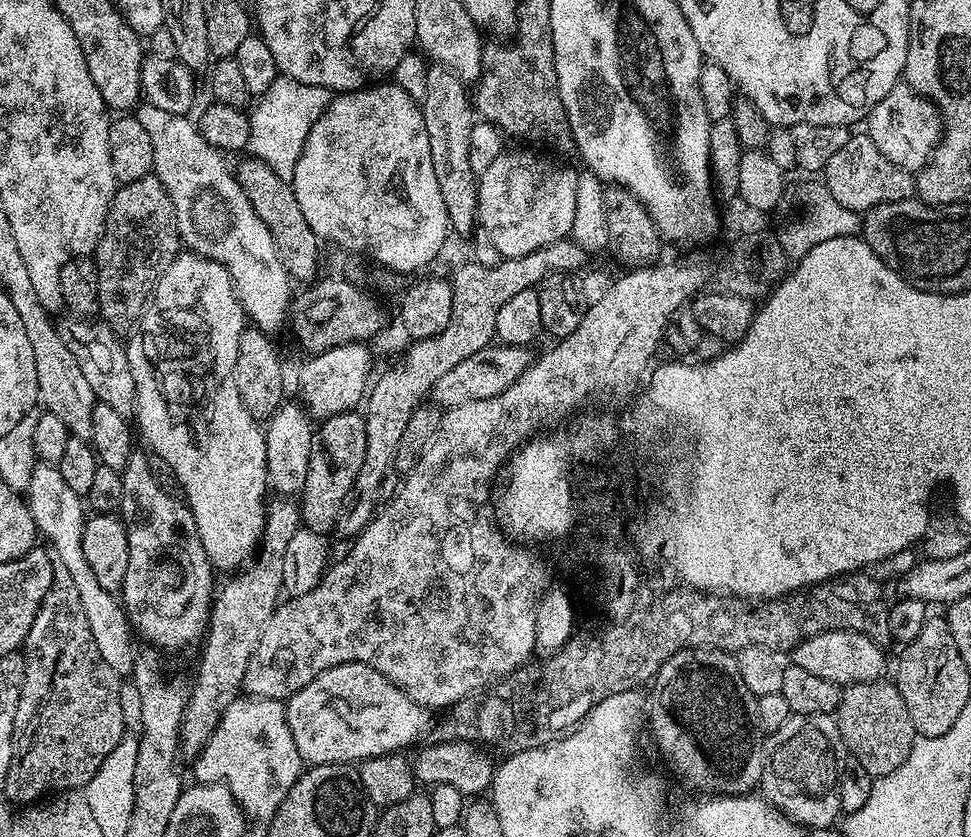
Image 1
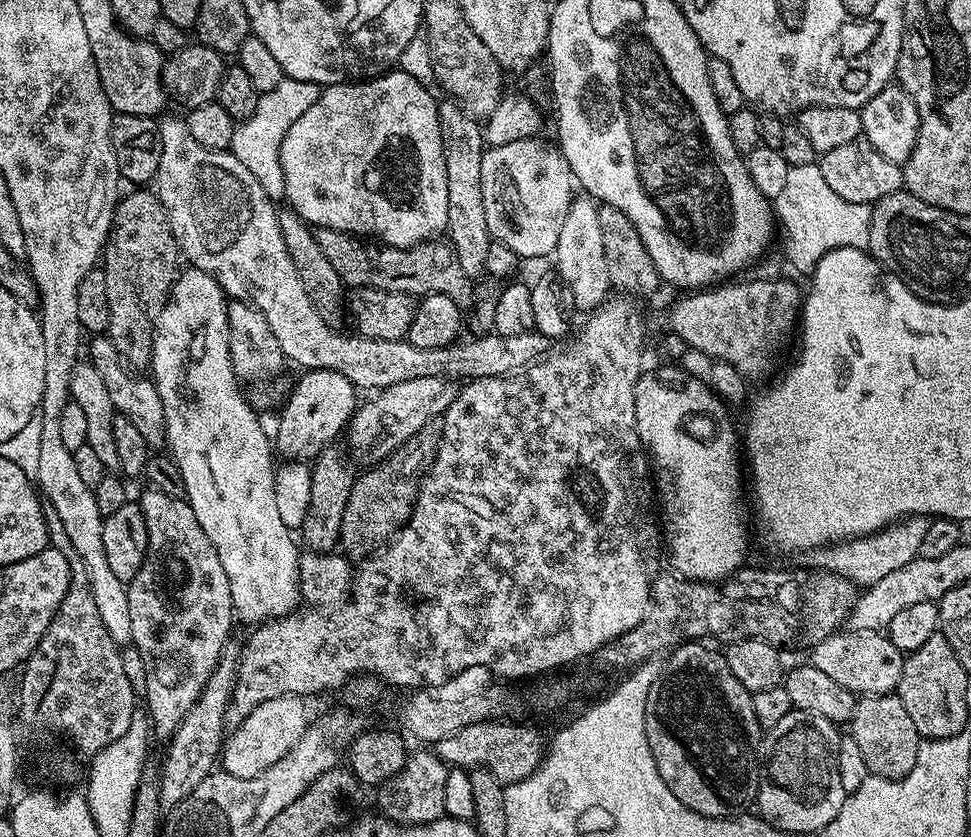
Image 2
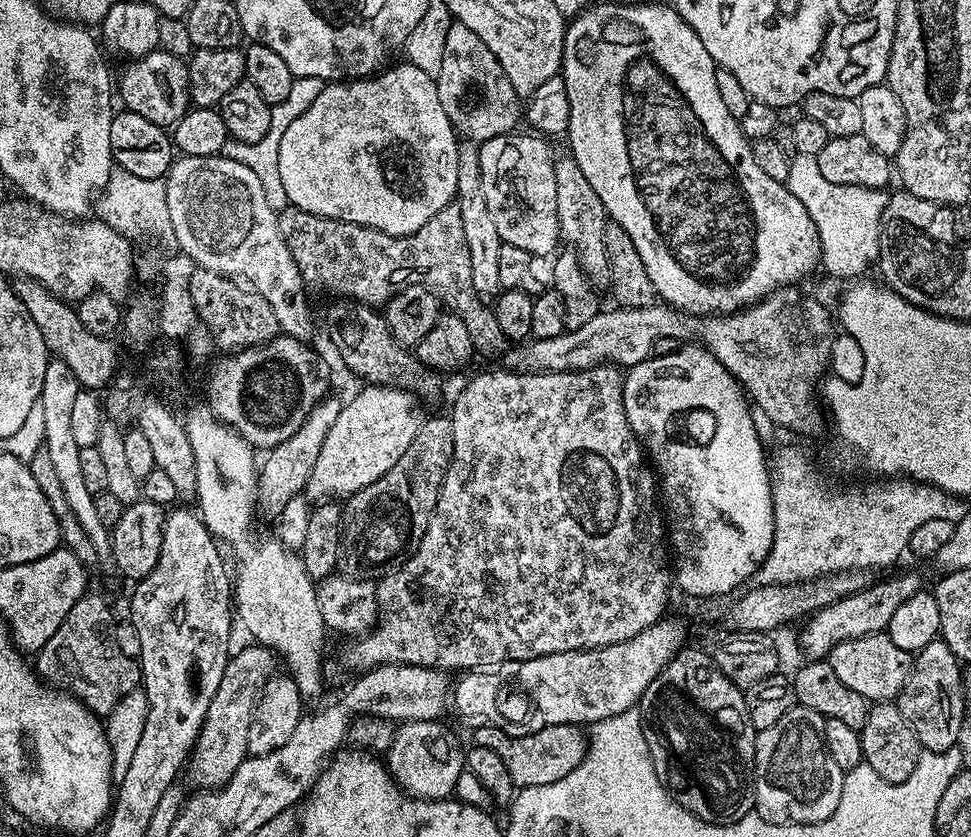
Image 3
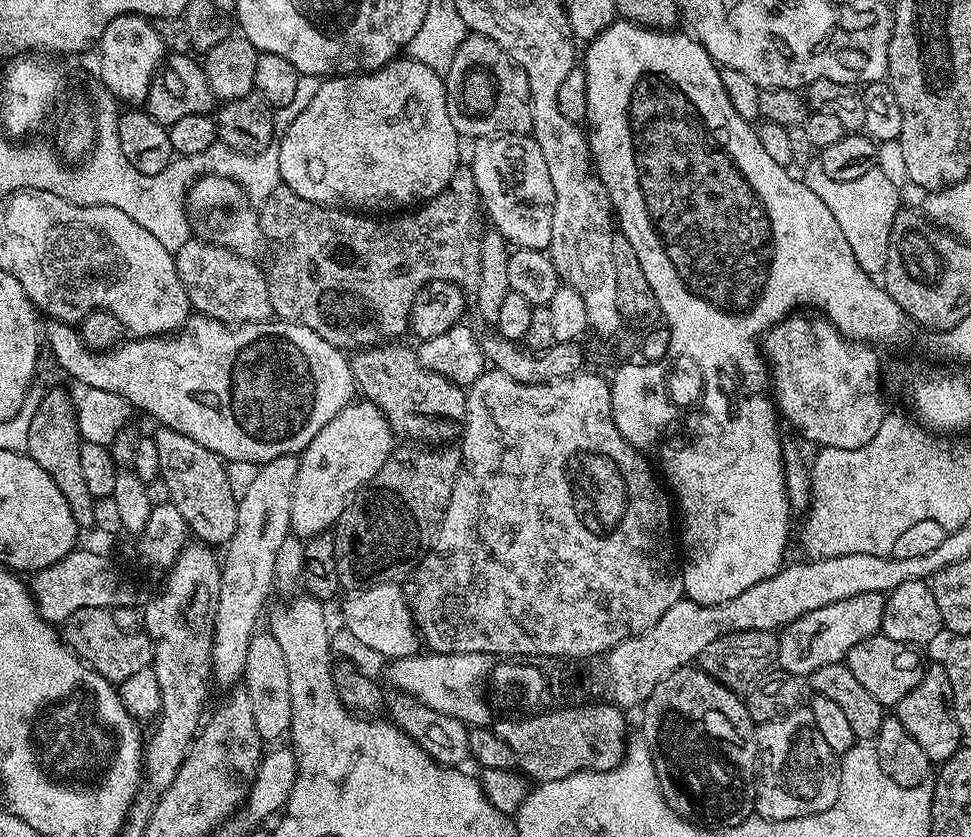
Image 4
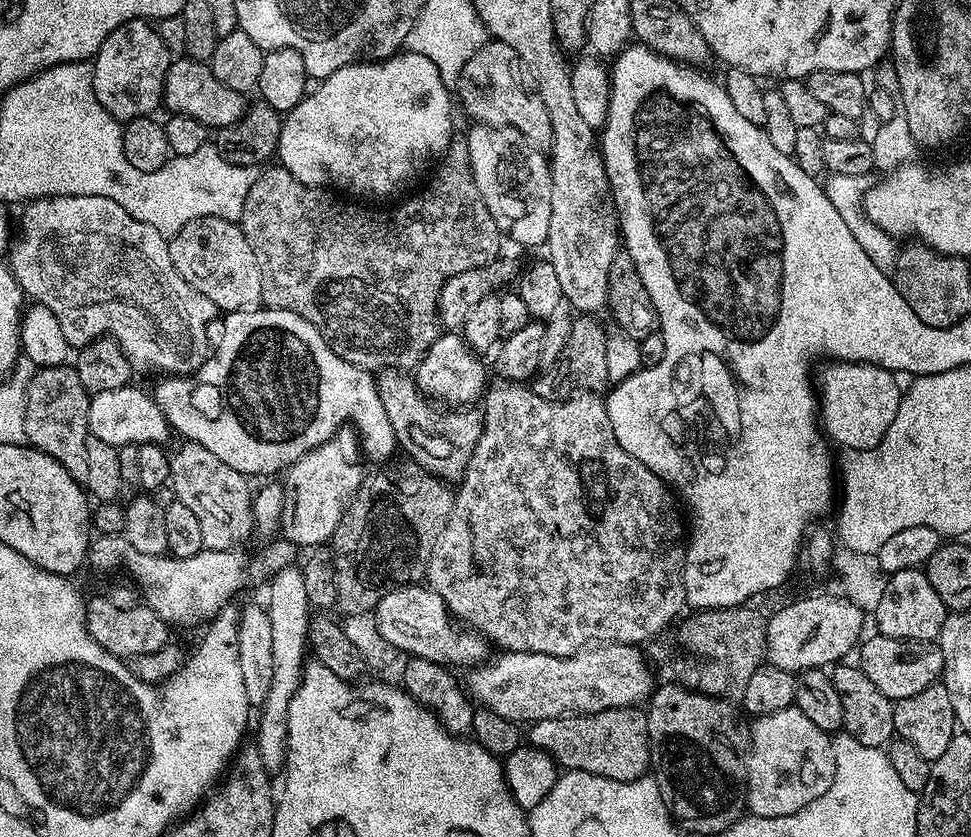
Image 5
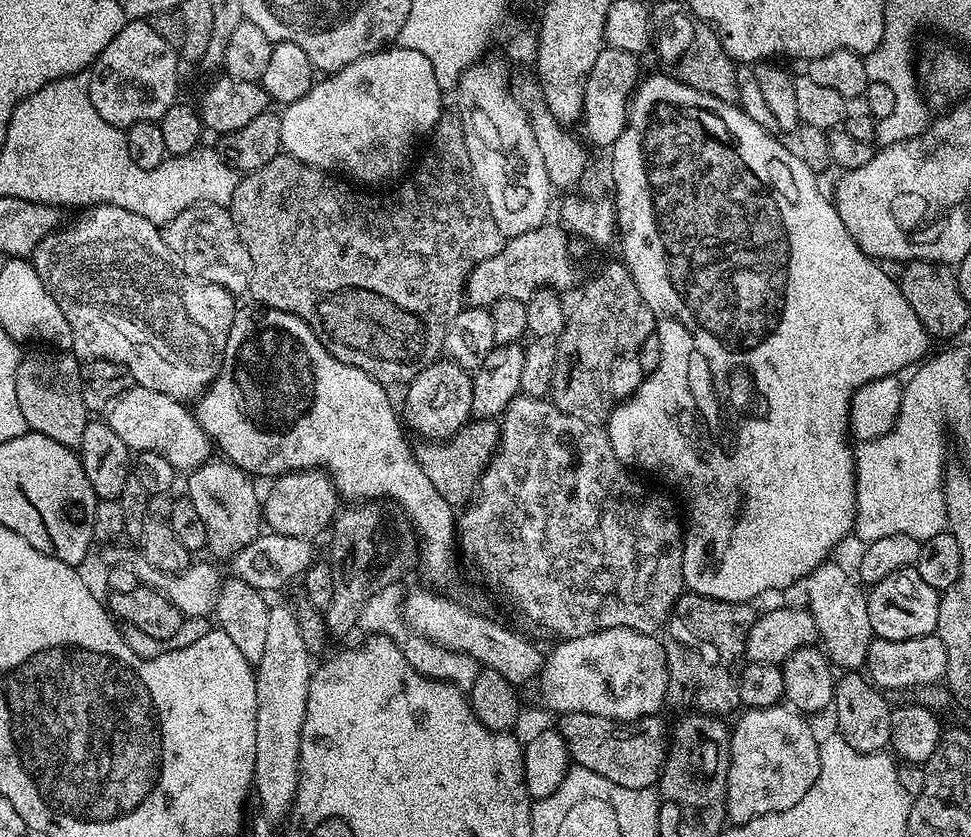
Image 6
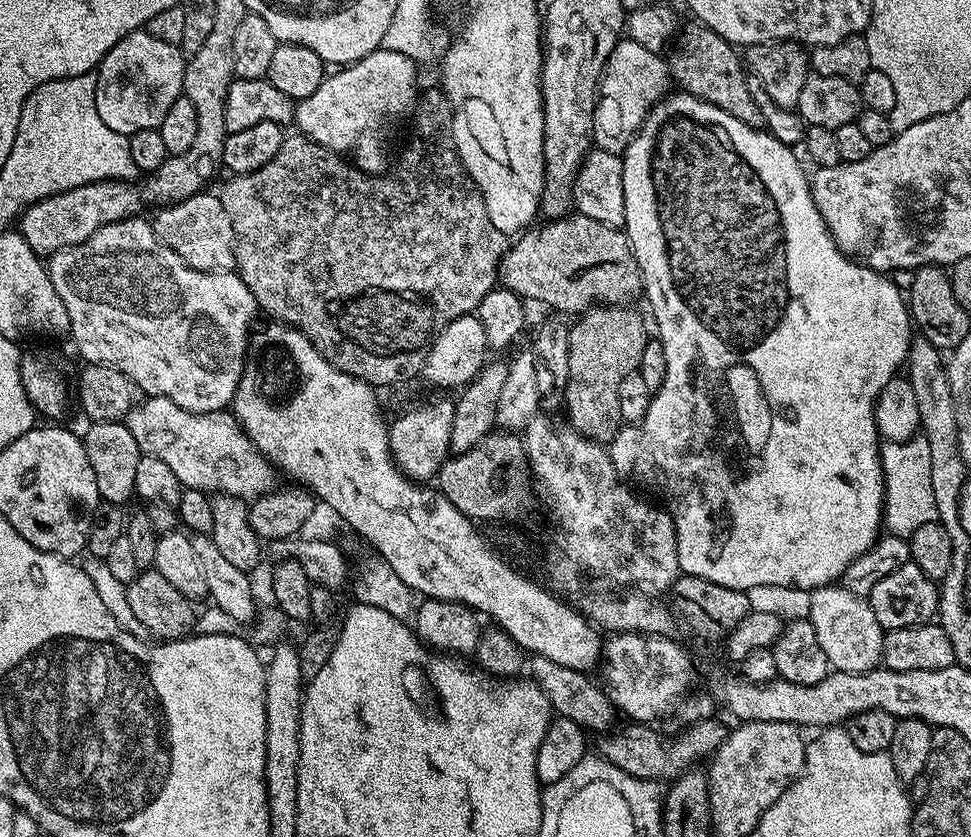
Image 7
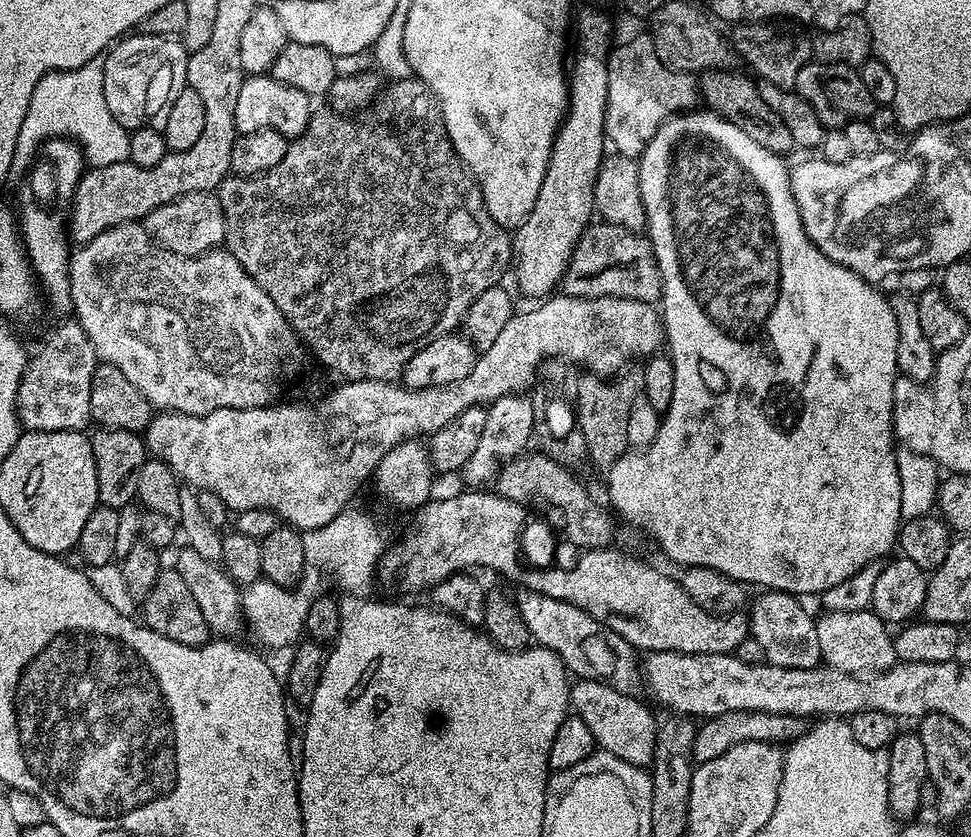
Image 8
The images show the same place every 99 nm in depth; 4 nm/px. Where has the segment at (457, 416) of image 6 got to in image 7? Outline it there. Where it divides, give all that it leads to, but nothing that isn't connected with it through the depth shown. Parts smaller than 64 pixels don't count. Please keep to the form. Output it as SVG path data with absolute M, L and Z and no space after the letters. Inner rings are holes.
M428 400L409 412L404 412L396 421L391 421L388 430L388 448L396 467L417 482L428 482L436 478L444 461L450 456L452 423L456 405L449 400Z

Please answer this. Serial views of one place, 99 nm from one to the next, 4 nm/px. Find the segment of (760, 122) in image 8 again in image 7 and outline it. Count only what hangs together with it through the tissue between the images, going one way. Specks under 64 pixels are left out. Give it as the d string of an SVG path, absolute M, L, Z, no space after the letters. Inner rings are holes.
M700 22L691 23L685 28L683 25L679 33L680 48L671 49L671 52L673 51L672 60L670 56L671 79L675 83L677 80L687 95L702 102L710 102L718 106L718 110L726 110L726 114L734 114L738 122L746 122L751 128L760 128L764 119L750 94L749 73L746 71L741 53L718 34L714 34L712 28L706 28Z

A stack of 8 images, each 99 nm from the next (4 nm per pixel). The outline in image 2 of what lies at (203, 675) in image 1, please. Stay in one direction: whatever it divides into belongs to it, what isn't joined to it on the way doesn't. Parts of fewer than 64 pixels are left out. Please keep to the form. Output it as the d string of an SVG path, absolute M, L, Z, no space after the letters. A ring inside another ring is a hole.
M225 651L218 666L214 666L214 674L210 674L210 682L202 690L198 702L190 706L186 718L178 726L178 730L167 741L168 753L164 756L164 765L158 768L160 781L160 807L164 810L177 808L201 782L211 776L222 756L222 745L226 739L226 710L232 701L236 685L237 653ZM225 731L225 732L224 732ZM216 764L216 765L215 765Z

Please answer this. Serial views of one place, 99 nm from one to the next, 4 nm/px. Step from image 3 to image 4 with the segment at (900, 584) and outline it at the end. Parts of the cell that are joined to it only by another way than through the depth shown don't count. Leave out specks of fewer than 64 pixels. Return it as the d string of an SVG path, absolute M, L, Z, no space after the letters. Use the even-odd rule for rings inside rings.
M883 592L858 594L854 598L842 598L842 602L822 606L822 610L810 610L810 614L802 614L802 618L790 622L779 633L776 646L779 667L795 676L807 678L814 670L818 670L818 666L841 663L848 651L858 646L858 642L880 632L885 599Z

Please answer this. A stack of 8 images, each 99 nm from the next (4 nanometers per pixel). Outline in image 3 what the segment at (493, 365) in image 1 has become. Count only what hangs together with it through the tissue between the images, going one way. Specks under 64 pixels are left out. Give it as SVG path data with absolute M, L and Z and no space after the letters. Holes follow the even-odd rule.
M369 384L361 389L341 403L338 419L330 426L326 442L322 442L318 462L314 462L306 485L307 495L313 501L340 498L336 496L347 498L370 486L370 482L378 482L378 478L406 454L410 442L414 442L414 434L418 434L424 424L426 411L420 405L423 404L421 397L415 392L381 384Z

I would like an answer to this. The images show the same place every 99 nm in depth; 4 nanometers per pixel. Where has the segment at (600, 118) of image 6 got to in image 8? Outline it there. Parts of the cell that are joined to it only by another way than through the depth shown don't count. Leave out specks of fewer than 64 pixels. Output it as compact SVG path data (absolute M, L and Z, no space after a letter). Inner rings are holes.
M647 35L636 36L629 44L617 43L608 57L608 101L604 134L611 151L639 161L650 138L671 116L697 107L698 80L695 75L670 70L658 58Z

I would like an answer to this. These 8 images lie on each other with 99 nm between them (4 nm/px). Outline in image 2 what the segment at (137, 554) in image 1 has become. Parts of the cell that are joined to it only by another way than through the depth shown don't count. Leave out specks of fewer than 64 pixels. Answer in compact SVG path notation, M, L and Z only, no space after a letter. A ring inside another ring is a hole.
M153 487L147 491L138 497L140 509L146 518L146 558L138 574L134 574L134 578L126 584L130 602L130 630L132 644L141 652L142 661L145 662L146 688L142 700L148 703L146 715L151 731L163 738L170 738L178 730L182 718L186 718L190 706L198 702L206 682L210 682L210 674L214 674L214 666L218 666L221 656L229 647L228 635L232 632L234 609L226 570L222 570L222 562L218 562L218 554L214 554L210 538L206 538L202 526L198 526L198 518L194 518L194 510L187 499L162 494Z

